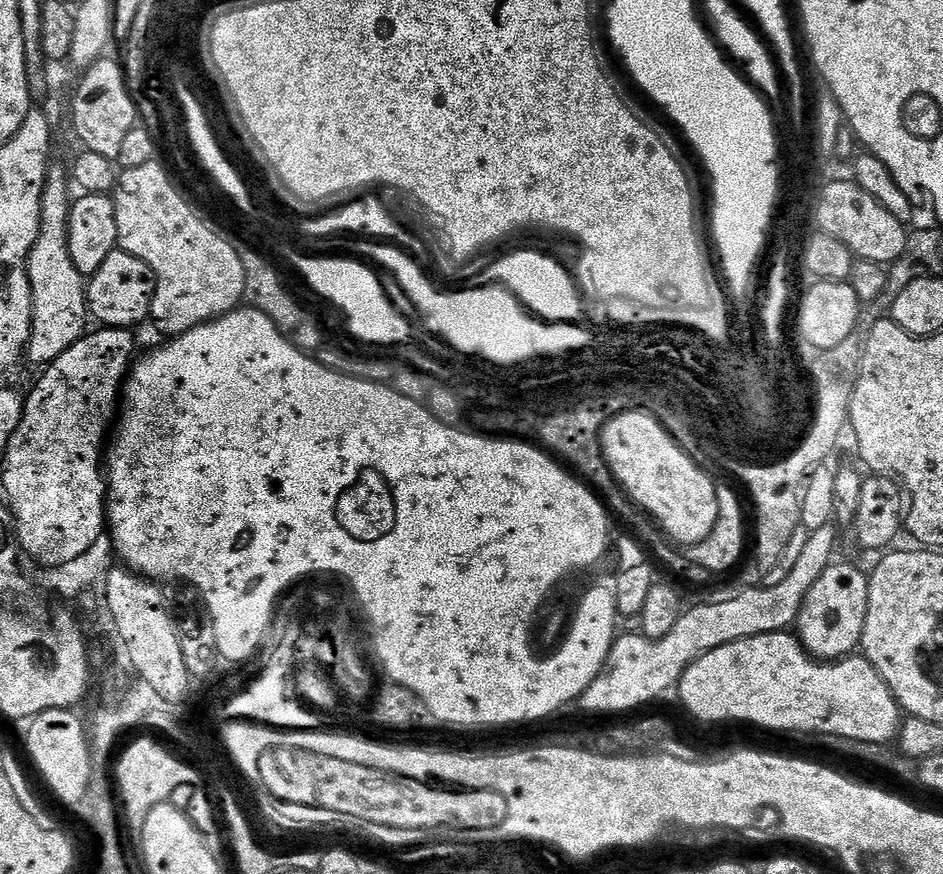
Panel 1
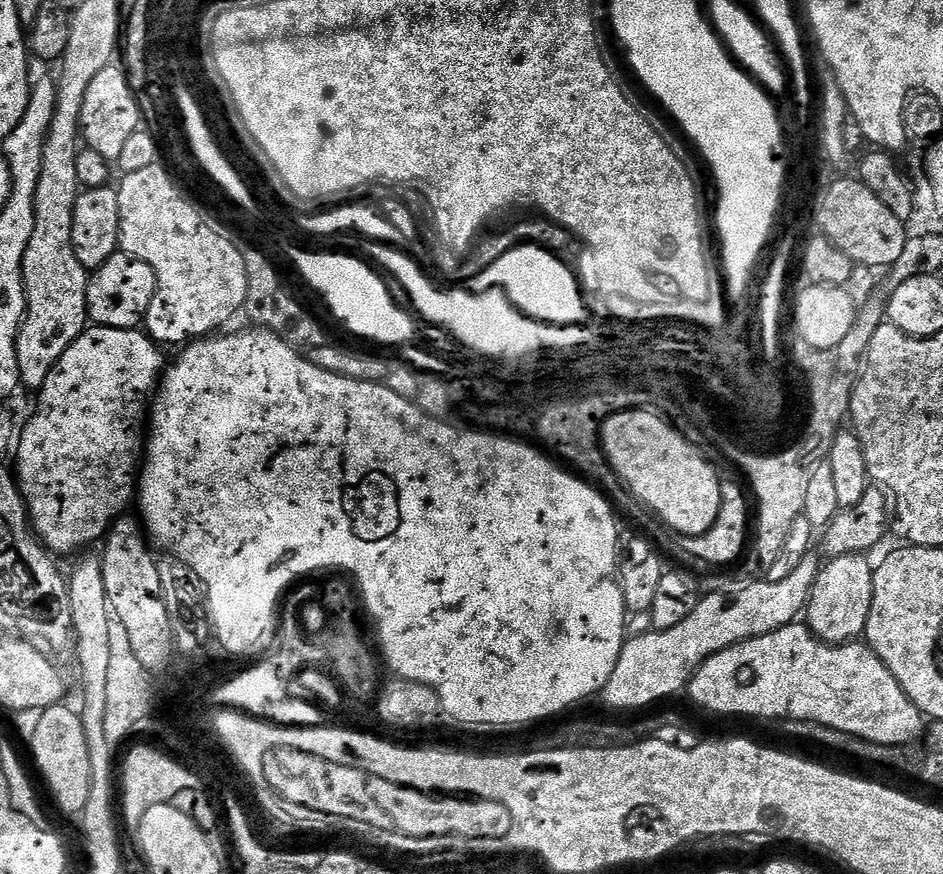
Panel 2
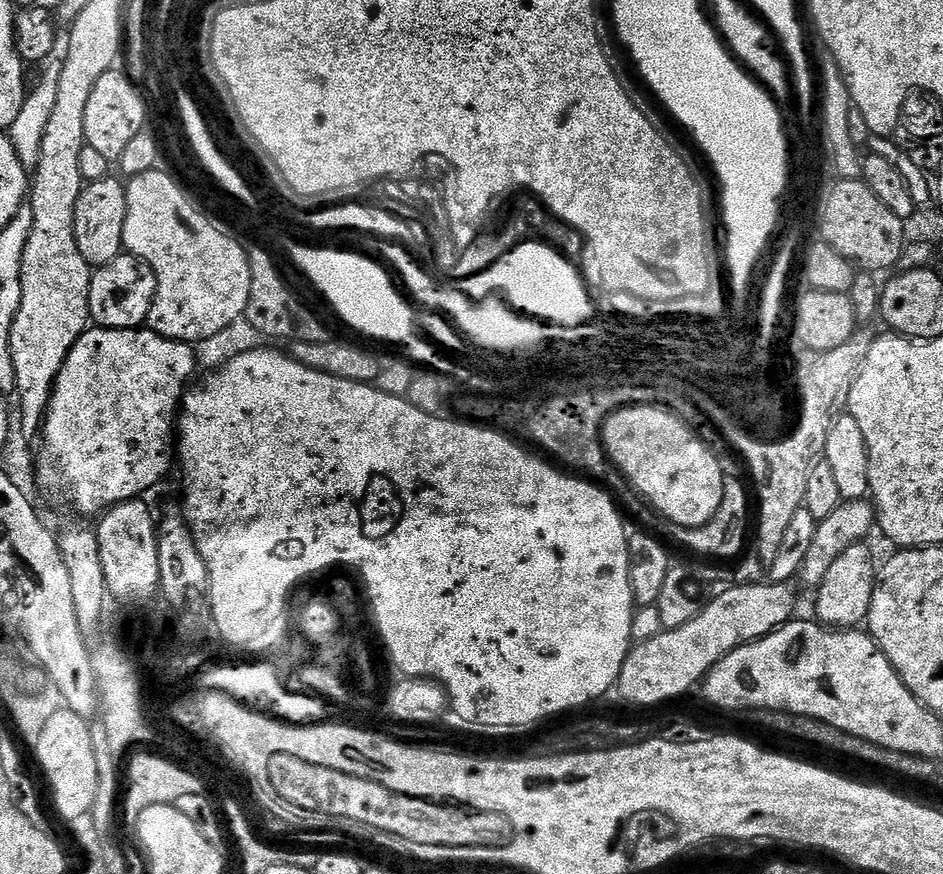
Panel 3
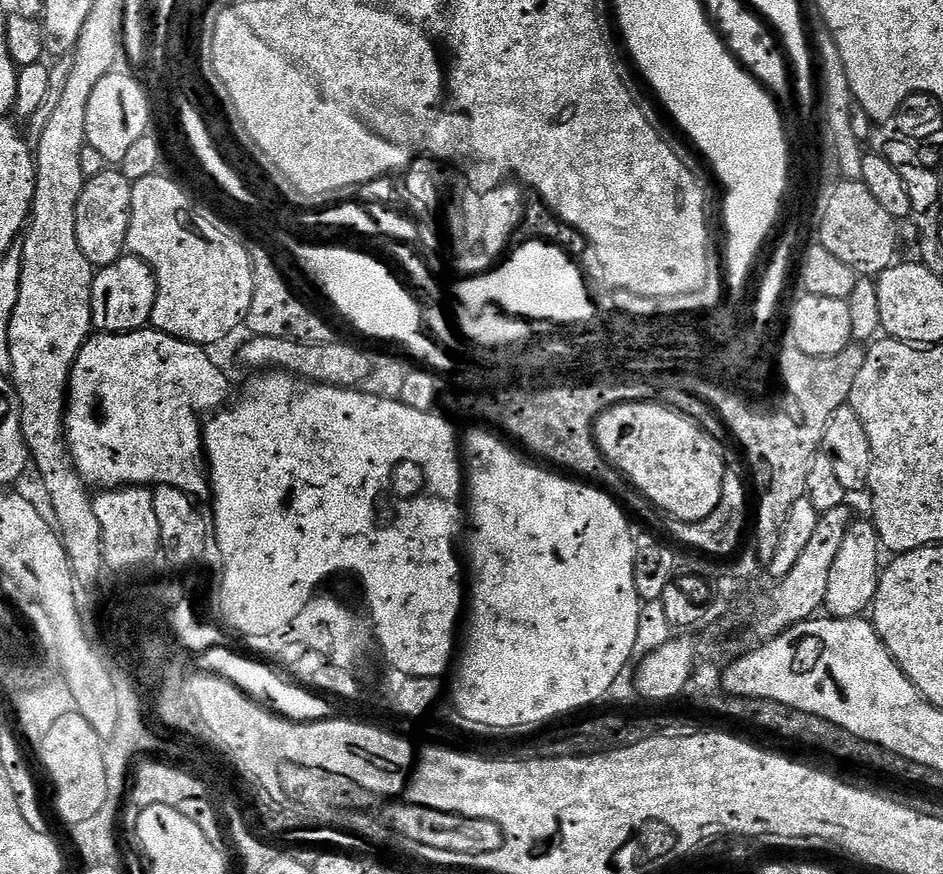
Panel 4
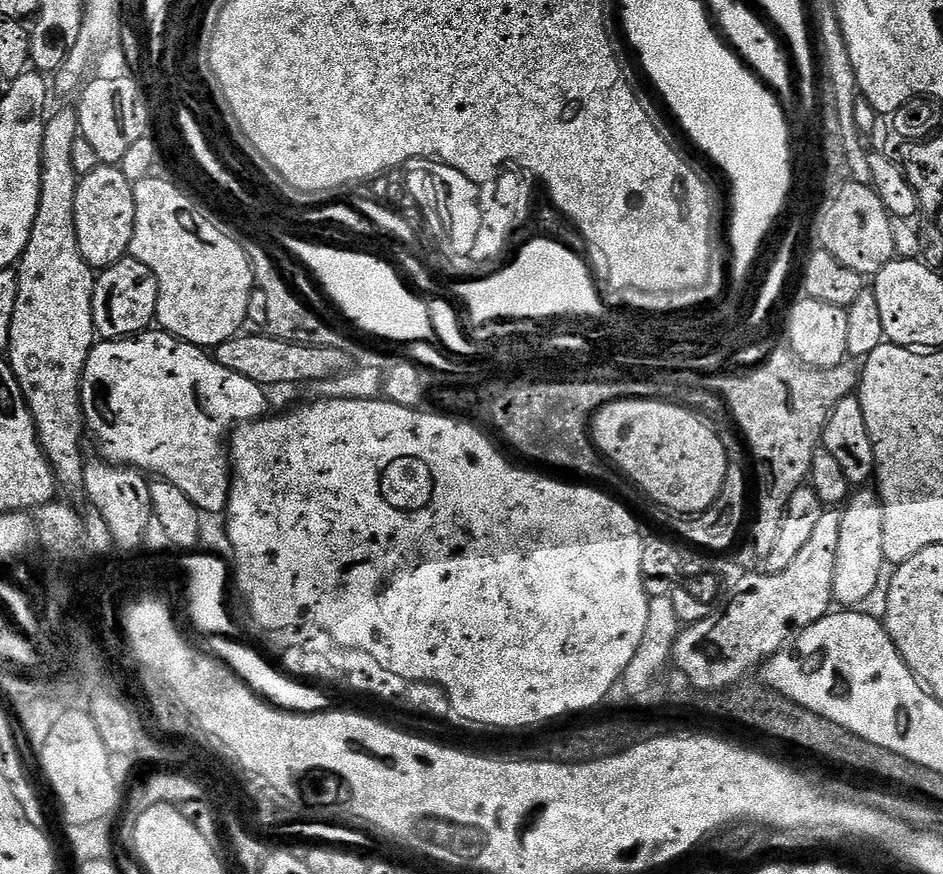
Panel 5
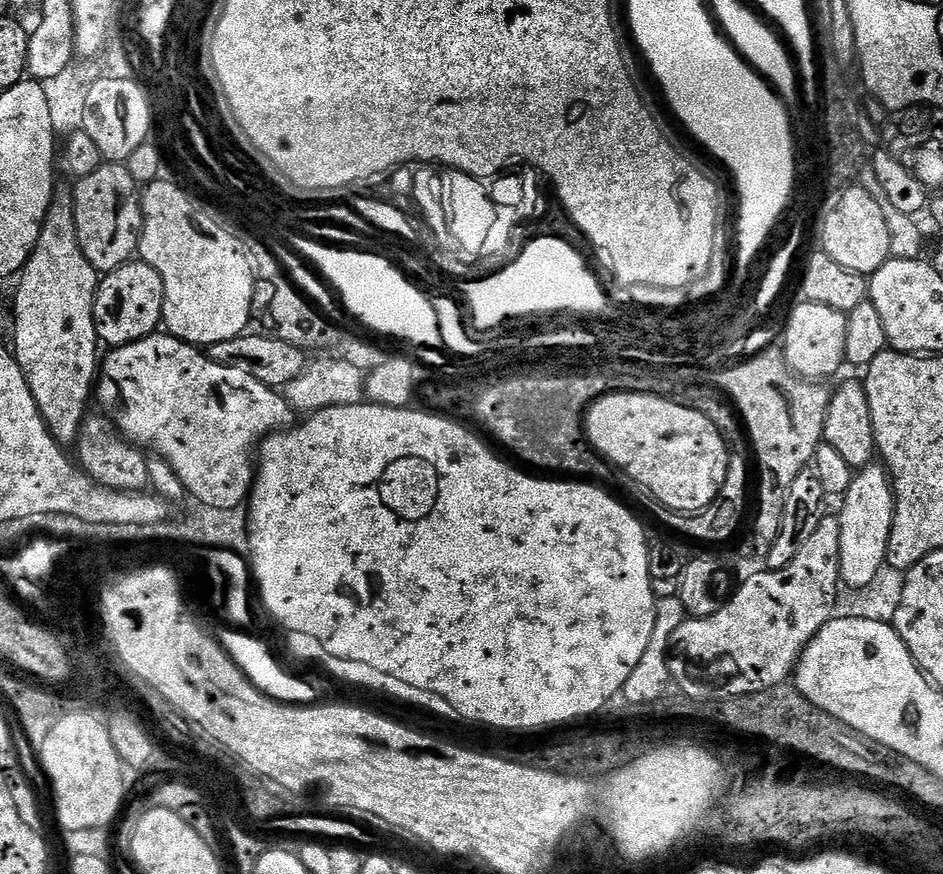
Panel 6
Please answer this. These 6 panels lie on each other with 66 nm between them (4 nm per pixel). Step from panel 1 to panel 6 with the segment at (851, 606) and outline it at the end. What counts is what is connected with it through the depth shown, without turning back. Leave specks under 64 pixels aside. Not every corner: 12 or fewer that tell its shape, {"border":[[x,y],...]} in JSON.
{"border":[[883,463],[859,469],[838,511],[843,587],[870,589],[896,513]]}

